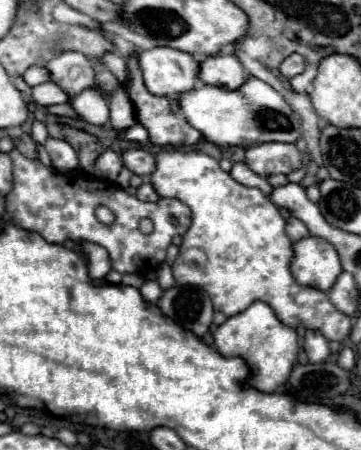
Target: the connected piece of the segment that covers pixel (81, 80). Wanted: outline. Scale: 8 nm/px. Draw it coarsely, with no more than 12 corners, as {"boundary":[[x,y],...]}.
{"boundary":[[64,51],[46,61],[48,81],[70,97],[88,87],[110,97],[84,53]]}

